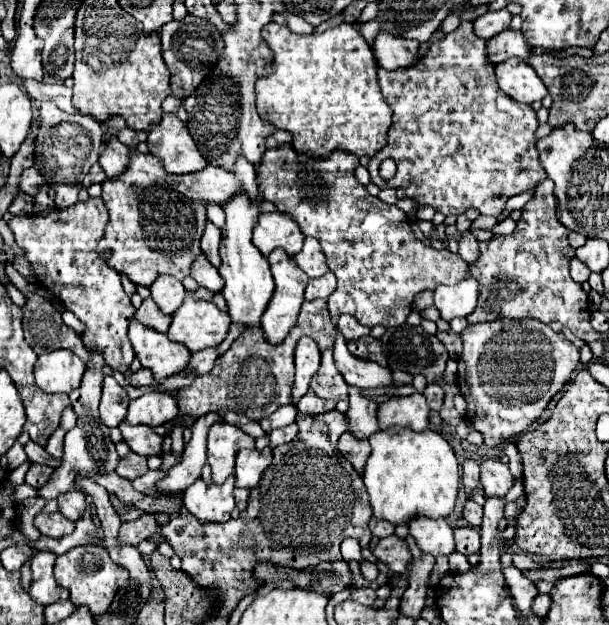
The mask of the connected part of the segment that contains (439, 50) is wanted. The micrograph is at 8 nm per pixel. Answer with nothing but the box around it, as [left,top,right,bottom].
[368,21,546,217]

